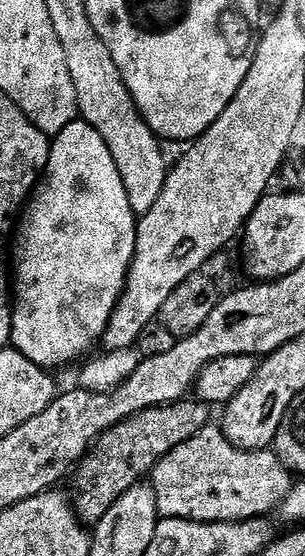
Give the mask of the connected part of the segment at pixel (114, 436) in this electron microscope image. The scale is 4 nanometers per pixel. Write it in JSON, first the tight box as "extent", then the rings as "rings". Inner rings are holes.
{"extent":[72,398,212,526],"rings":[[[187,398],[149,408],[112,426],[112,430],[103,434],[73,469],[72,503],[79,520],[87,526],[97,526],[113,504],[128,490],[132,490],[132,486],[149,477],[154,467],[170,451],[212,424],[210,412],[211,405],[197,398]]]}

